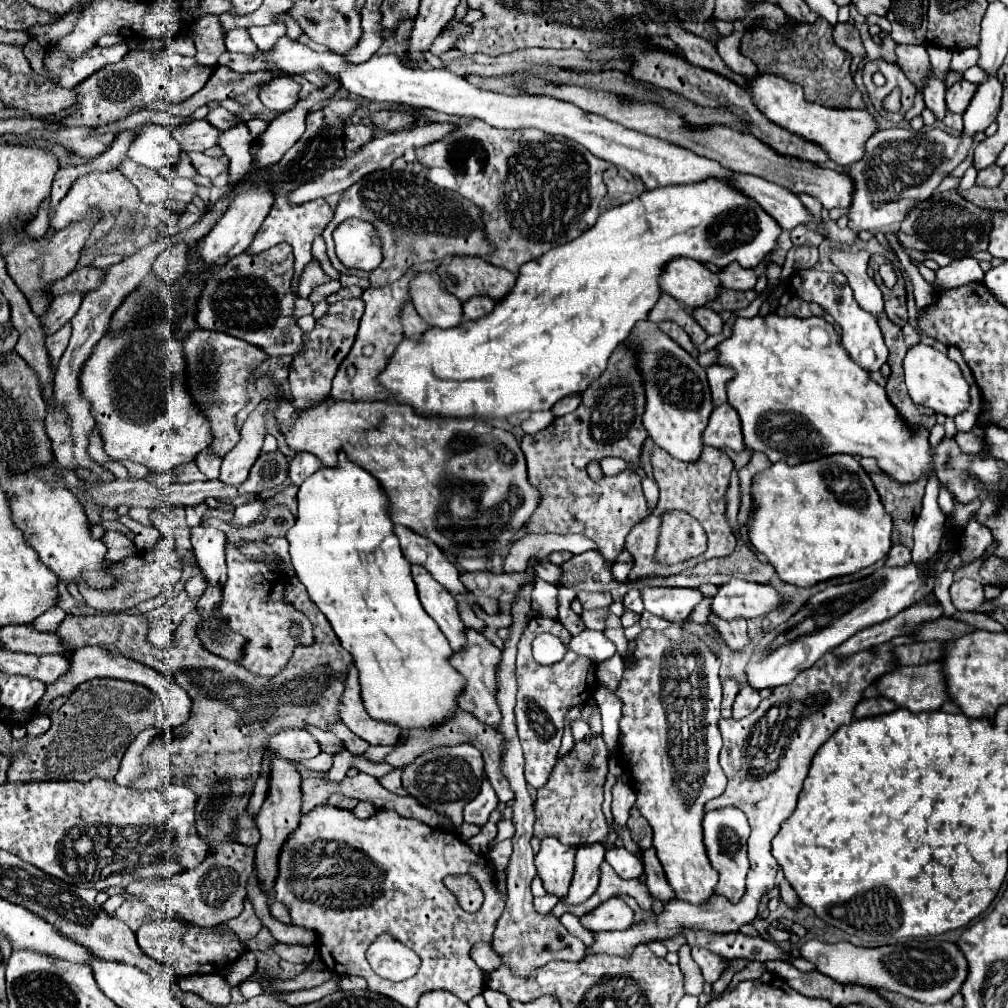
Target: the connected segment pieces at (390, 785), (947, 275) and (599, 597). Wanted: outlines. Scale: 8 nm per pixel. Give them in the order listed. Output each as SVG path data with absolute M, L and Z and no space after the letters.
M393 768L389 774L385 774L383 778L379 778L379 784L383 788L395 792L395 794L405 794L405 790L401 786L401 772L403 772L403 768Z
M959 258L951 264L937 270L937 278L933 282L935 290L939 288L957 288L967 282L981 282L985 272L979 268L979 262L975 258Z
M578 593L577 598L585 610L593 610L599 606L609 606L613 602L610 593Z

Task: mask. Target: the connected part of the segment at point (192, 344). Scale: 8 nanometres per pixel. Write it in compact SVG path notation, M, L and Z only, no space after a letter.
M197 328L197 332L193 332L189 340L185 340L183 348L185 348L185 364L187 364L185 368L187 392L195 408L211 422L213 442L209 446L213 454L223 458L239 440L235 416L249 402L249 396L247 396L249 378L253 376L253 370L269 356L265 354L263 348L255 344L243 342L223 332L209 332L203 328Z

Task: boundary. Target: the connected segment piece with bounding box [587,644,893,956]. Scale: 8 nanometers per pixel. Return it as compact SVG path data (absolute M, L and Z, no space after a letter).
M891 644L875 646L875 654L873 654L873 650L863 650L863 652L857 652L853 656L845 656L845 660L841 660L833 652L827 652L821 660L817 660L815 666L801 672L793 682L783 684L783 686L775 686L771 696L761 700L759 708L755 712L751 712L749 716L745 716L741 720L721 718L719 720L719 730L721 730L721 736L723 736L721 768L723 768L729 782L727 782L725 792L719 798L713 798L705 804L705 810L717 810L717 808L723 808L723 806L737 806L739 810L745 812L745 816L751 824L751 836L749 836L751 872L747 876L747 890L745 890L743 898L737 904L733 904L725 896L715 896L705 906L695 906L695 904L689 904L689 902L683 902L683 900L671 900L671 902L665 904L665 912L661 916L655 916L653 920L633 924L631 928L621 930L621 932L597 932L595 934L595 944L587 948L587 954L605 952L605 954L613 954L613 956L629 956L633 946L645 944L649 940L671 938L671 936L679 934L681 928L705 928L709 932L737 932L741 928L741 924L751 922L757 916L759 900L775 888L775 876L777 876L779 864L771 856L771 840L779 832L781 824L789 818L789 814L795 812L797 796L801 792L801 784L807 776L813 754L817 752L817 748L823 742L827 742L827 738L839 726L849 724L853 720L853 708L855 708L857 700L861 700L863 690L877 676L883 676L885 672L889 672L889 668L893 668L893 646Z

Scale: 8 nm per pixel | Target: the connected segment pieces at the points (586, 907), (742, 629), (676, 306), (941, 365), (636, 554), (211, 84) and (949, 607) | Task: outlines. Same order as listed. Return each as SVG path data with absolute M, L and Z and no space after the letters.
M603 862L603 864L601 864L599 888L597 888L597 892L587 900L587 904L567 906L567 904L560 900L551 913L558 919L566 912L575 914L575 916L583 916L583 914L587 914L589 910L593 910L593 908L597 908L599 904L603 904L605 900L609 900L609 898L613 898L613 896L619 896L619 894L629 894L629 896L633 896L643 910L651 910L652 908L652 897L649 896L647 888L645 888L643 884L639 884L637 880L621 880L621 878L613 872L613 868L611 868L607 862Z
M709 620L717 632L723 636L725 644L733 650L733 652L741 652L743 648L747 648L747 644L751 642L749 634L747 634L747 622L745 620Z
M669 294L659 296L657 303L648 315L648 319L653 322L661 322L661 320L677 322L691 336L695 346L699 346L699 344L703 344L707 340L705 330L693 320L693 316L687 312L687 308Z
M919 342L907 350L903 358L903 370L905 370L905 384L913 402L945 416L957 416L959 412L969 408L969 400L971 400L969 384L965 382L957 362L953 362L947 354Z
M657 514L647 516L647 520L643 520L641 524L637 524L635 528L631 528L631 532L627 534L625 540L625 550L631 554L631 558L635 560L627 584L633 584L637 580L649 578L649 576L659 576L659 578L667 578L673 574L679 574L687 568L693 568L691 562L689 564L677 564L673 568L665 568L659 564L653 564L653 552L655 552L655 542L657 542L657 526L659 526L659 518Z
M219 66L209 82L205 84L205 88L201 88L197 94L193 94L191 98L187 98L185 102L177 104L177 106L171 106L167 110L167 114L171 116L191 116L197 108L205 106L207 102L211 100L227 100L227 98L235 98L235 96L241 96L245 94L249 88L255 88L255 86L261 86L263 82L267 82L271 78L271 74L267 72L253 72L253 74L237 74L225 66Z
M945 570L937 579L933 589L936 599L943 607L943 616L947 618L951 618L957 612L949 596L949 588L953 583L953 572L955 570Z

